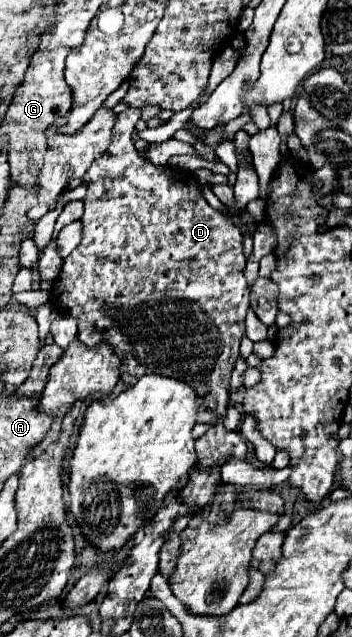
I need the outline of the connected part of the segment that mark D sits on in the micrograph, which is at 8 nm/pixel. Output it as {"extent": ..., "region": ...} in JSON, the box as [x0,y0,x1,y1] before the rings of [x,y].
{"extent":[51,108,249,416],"region":[[[127,108],[119,114],[119,122],[115,124],[115,134],[111,140],[111,146],[107,148],[107,154],[103,158],[97,158],[91,164],[91,170],[85,174],[87,184],[87,196],[85,196],[85,212],[81,216],[83,222],[83,240],[81,244],[65,258],[61,274],[55,280],[55,286],[51,290],[51,304],[61,314],[71,314],[79,320],[79,338],[87,346],[97,346],[103,338],[115,348],[117,356],[121,358],[121,380],[127,386],[133,386],[141,376],[145,374],[161,374],[171,378],[183,378],[185,382],[191,382],[199,394],[207,396],[207,408],[215,410],[217,416],[225,416],[225,408],[229,404],[227,388],[229,388],[229,376],[233,370],[233,364],[239,356],[239,342],[245,334],[245,314],[249,308],[249,294],[247,294],[247,280],[243,276],[245,270],[245,256],[243,256],[243,238],[239,228],[221,212],[213,210],[207,200],[203,198],[201,186],[197,184],[195,174],[187,170],[173,170],[169,166],[157,166],[149,162],[147,158],[139,156],[135,150],[133,133],[135,125],[141,118],[141,108]]]}

